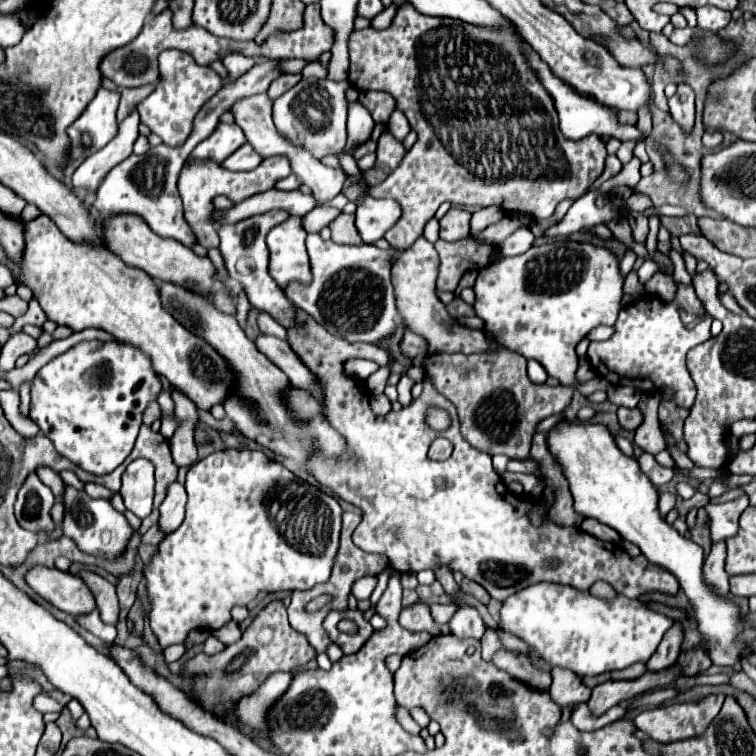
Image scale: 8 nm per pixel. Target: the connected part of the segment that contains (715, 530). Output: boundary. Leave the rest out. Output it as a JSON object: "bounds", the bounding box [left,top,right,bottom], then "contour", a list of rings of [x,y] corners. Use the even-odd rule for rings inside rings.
{"bounds":[705,496,749,542],"contour":[[[741,496],[733,502],[725,502],[725,504],[707,504],[705,506],[705,510],[709,514],[709,528],[711,528],[713,542],[725,540],[725,538],[737,534],[737,520],[747,506],[749,506],[747,496]]]}

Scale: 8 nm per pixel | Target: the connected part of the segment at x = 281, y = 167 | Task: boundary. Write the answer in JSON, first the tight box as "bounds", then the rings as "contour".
{"bounds":[177,156,291,248],"contour":[[[273,156],[273,158],[265,158],[255,170],[249,172],[229,172],[225,168],[221,168],[215,162],[191,162],[189,166],[183,166],[177,188],[179,188],[179,196],[183,200],[183,212],[185,212],[185,220],[187,224],[193,228],[197,242],[205,248],[217,248],[219,246],[219,236],[217,236],[217,224],[211,222],[211,212],[215,210],[211,200],[219,194],[225,194],[231,202],[241,202],[241,198],[253,196],[257,192],[275,188],[275,184],[283,178],[287,178],[291,174],[289,168],[289,160],[281,158],[281,156]]]}

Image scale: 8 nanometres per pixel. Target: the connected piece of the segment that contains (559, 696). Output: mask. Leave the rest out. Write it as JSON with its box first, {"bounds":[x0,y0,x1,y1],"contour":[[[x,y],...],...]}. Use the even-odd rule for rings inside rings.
{"bounds":[551,668,591,707],"contour":[[[555,668],[551,676],[553,676],[553,684],[551,684],[551,700],[553,702],[565,707],[589,700],[591,688],[585,686],[573,672]]]}

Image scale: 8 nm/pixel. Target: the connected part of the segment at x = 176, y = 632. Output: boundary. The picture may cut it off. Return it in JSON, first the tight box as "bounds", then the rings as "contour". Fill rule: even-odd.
{"bounds":[143,448,343,648],"contour":[[[227,448],[197,460],[187,472],[185,488],[189,502],[183,524],[171,534],[165,534],[149,564],[143,568],[151,606],[149,624],[161,648],[183,644],[191,632],[223,628],[231,622],[231,608],[247,606],[259,592],[309,590],[329,580],[339,550],[343,514],[337,498],[297,478],[261,450],[249,448]]]}

